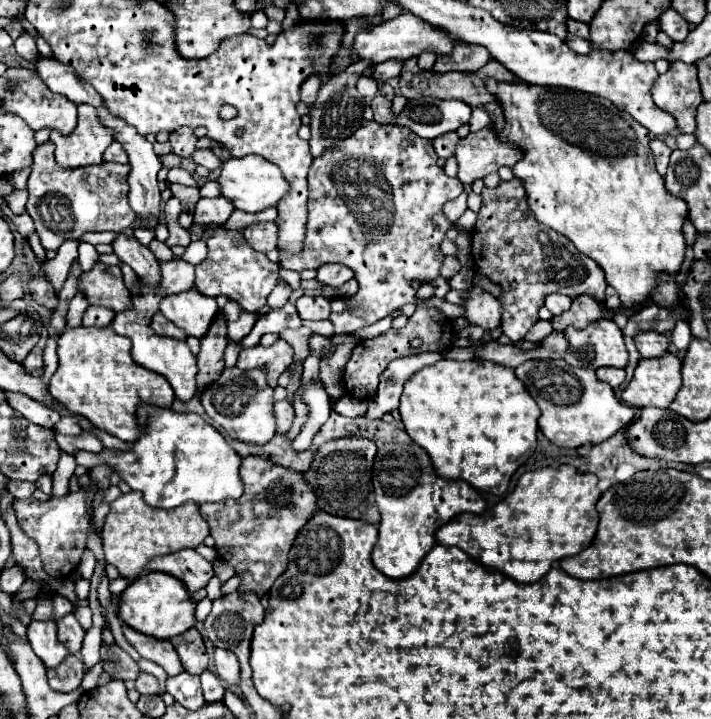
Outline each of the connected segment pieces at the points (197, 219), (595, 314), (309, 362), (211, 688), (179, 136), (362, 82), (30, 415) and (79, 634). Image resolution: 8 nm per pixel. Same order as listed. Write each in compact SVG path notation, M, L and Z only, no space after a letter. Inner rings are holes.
M216 197L216 199L200 199L194 211L194 223L200 225L224 225L228 217L232 215L234 207L228 199Z
M580 295L572 301L572 307L566 313L556 315L552 319L552 327L554 327L554 331L566 331L568 325L572 325L576 329L584 329L588 323L602 319L602 311L604 311L604 307L596 299L592 299L588 295Z
M308 355L308 359L304 361L304 373L302 373L302 383L306 381L318 381L320 375L318 375L318 363L320 363L320 357L316 355Z
M204 671L204 673L200 675L200 679L202 679L204 697L206 697L208 703L212 703L212 701L224 701L226 687L224 687L224 681L222 681L218 675L214 675L214 673L210 673L210 671Z
M180 127L170 133L170 145L172 153L178 157L190 157L196 149L196 137L190 127Z
M362 75L360 79L358 79L358 91L360 91L360 95L364 95L364 99L372 99L376 93L378 93L378 83L376 81L372 81L372 77L366 77L366 75Z
M6 393L6 401L12 409L16 409L18 413L22 413L28 421L48 427L52 429L56 425L56 421L60 419L60 415L54 409L44 407L42 403L36 403L34 399L30 399L28 395L20 395L20 393Z
M70 613L70 615L66 615L64 619L58 621L58 637L60 637L60 643L64 643L64 647L70 653L78 653L80 651L84 635L86 635L86 631L80 627L80 623L74 617L74 613Z

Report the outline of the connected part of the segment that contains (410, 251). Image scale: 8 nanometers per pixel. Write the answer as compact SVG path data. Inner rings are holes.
M362 121L352 137L338 141L312 161L308 171L308 191L310 199L304 249L300 255L280 253L280 263L284 269L294 271L318 269L324 263L342 263L354 271L360 291L354 297L340 297L332 301L330 321L336 333L356 333L358 329L388 317L396 307L406 303L436 307L448 319L464 315L462 305L448 303L444 298L432 295L430 299L418 299L416 289L410 285L412 279L426 281L440 275L440 265L444 261L440 243L444 241L446 231L452 227L442 215L442 207L448 199L456 199L462 193L462 183L448 177L438 165L438 155L432 149L430 139L418 137L414 131L408 131L408 127Z

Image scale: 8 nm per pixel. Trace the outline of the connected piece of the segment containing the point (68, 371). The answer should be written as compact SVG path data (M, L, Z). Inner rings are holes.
M110 327L66 329L58 339L60 365L48 387L50 395L66 409L126 443L132 443L142 435L142 427L136 421L136 409L142 403L142 395L144 403L156 407L170 407L174 401L170 383L162 375L134 363L130 349L130 339L120 337Z

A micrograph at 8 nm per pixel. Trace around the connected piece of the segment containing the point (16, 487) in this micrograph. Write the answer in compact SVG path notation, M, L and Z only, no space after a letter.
M8 481L8 493L12 493L16 499L30 499L34 493L32 483L22 483L22 481Z

